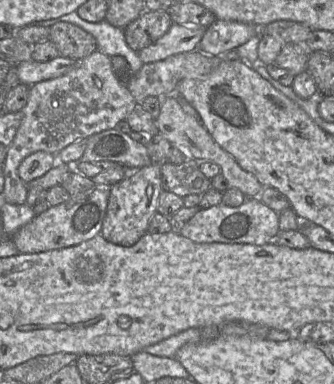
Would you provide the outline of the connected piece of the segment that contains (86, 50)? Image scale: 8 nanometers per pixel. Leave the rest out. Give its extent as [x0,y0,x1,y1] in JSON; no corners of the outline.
[48,22,97,61]

